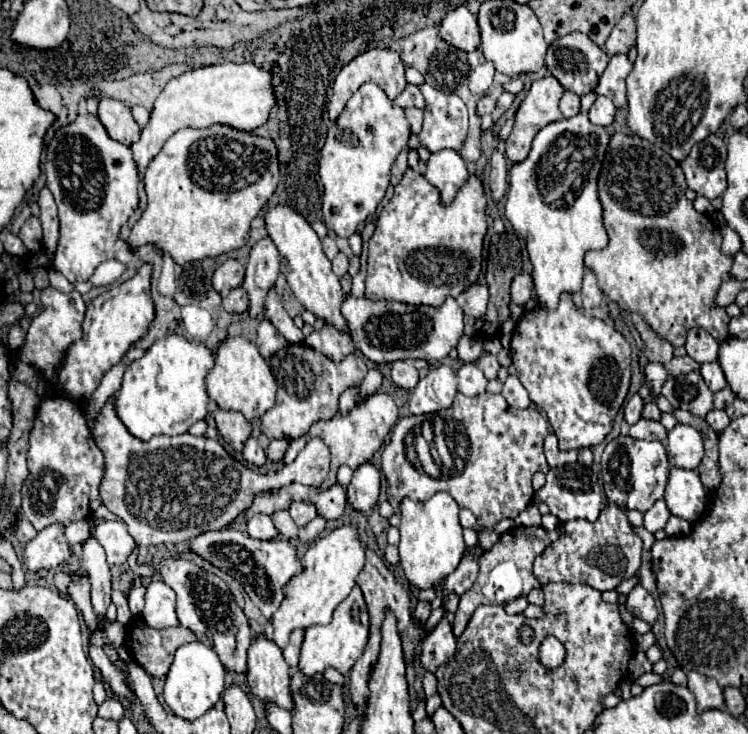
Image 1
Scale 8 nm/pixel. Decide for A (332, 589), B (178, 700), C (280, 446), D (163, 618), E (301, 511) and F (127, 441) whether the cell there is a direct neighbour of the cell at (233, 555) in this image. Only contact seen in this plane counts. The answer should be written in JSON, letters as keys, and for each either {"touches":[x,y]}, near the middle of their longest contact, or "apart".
{"A":{"touches":[288,583]},"B":"apart","C":"apart","D":"apart","E":"apart","F":{"touches":[210,531]}}

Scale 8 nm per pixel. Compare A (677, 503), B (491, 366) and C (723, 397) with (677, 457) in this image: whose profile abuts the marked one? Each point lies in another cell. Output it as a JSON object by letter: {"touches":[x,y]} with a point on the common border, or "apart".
{"A":{"touches":[683,467]},"B":"apart","C":"apart"}

